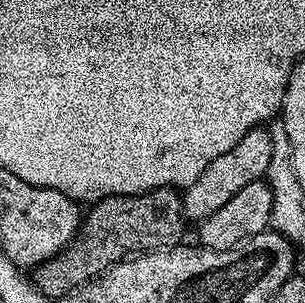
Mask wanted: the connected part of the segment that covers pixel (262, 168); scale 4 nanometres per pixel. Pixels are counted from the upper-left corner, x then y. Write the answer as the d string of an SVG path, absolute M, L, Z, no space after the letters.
M254 126L252 130L245 132L245 136L241 136L241 140L237 140L237 144L233 144L229 152L217 156L217 160L210 162L201 172L201 176L193 180L193 184L185 187L181 194L184 215L190 221L192 218L192 223L195 224L213 216L213 212L217 212L217 208L222 208L229 200L233 200L233 196L237 196L237 192L241 192L245 184L266 179L267 169L272 160L273 136L270 129Z

